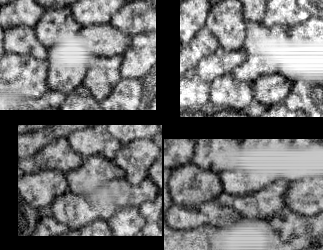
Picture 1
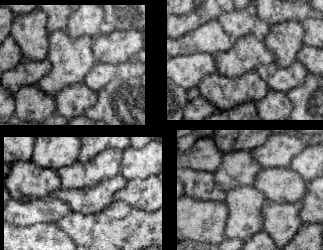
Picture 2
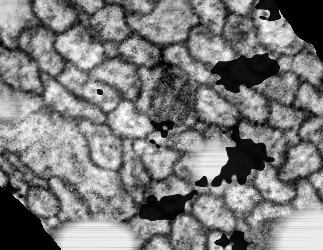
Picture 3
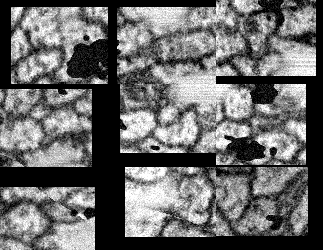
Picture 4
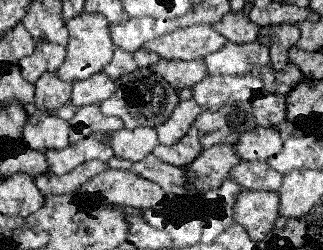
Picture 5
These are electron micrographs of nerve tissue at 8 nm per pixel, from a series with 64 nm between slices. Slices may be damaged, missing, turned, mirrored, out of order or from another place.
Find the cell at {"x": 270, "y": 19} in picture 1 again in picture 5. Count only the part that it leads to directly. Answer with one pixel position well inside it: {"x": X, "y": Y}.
{"x": 103, "y": 2}

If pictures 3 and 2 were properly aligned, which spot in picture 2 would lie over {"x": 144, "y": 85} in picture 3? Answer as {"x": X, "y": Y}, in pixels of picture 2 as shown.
{"x": 103, "y": 117}

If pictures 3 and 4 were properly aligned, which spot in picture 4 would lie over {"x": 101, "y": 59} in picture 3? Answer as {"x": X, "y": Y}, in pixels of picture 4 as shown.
{"x": 42, "y": 127}

